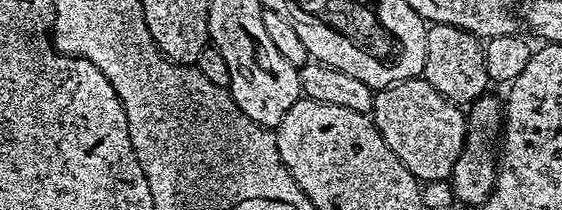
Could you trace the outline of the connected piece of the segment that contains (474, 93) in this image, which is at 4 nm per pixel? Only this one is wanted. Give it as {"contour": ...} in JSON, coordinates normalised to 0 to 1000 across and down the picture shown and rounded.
{"contour":[[[770,114],[762,143],[762,257],[754,362],[772,429],[779,429],[813,505],[840,505],[863,452],[872,405],[868,300],[861,286],[863,214],[836,152],[804,133],[799,114]]]}

